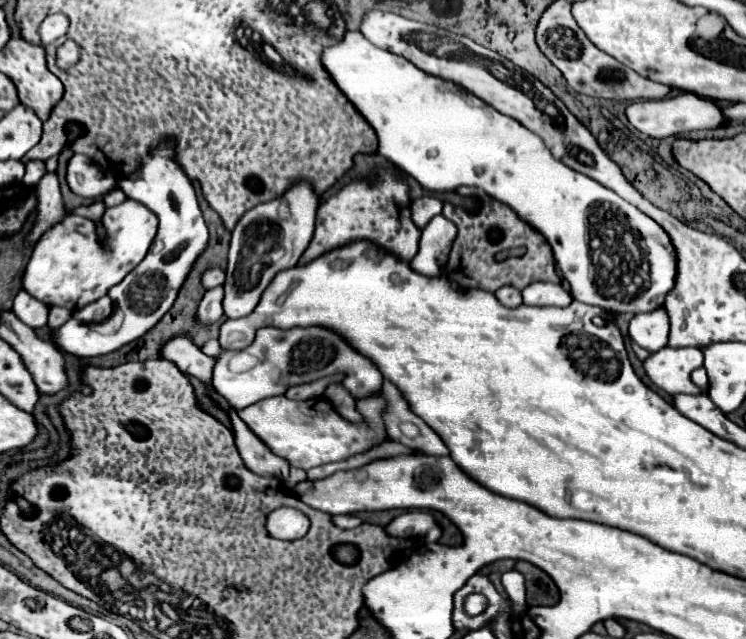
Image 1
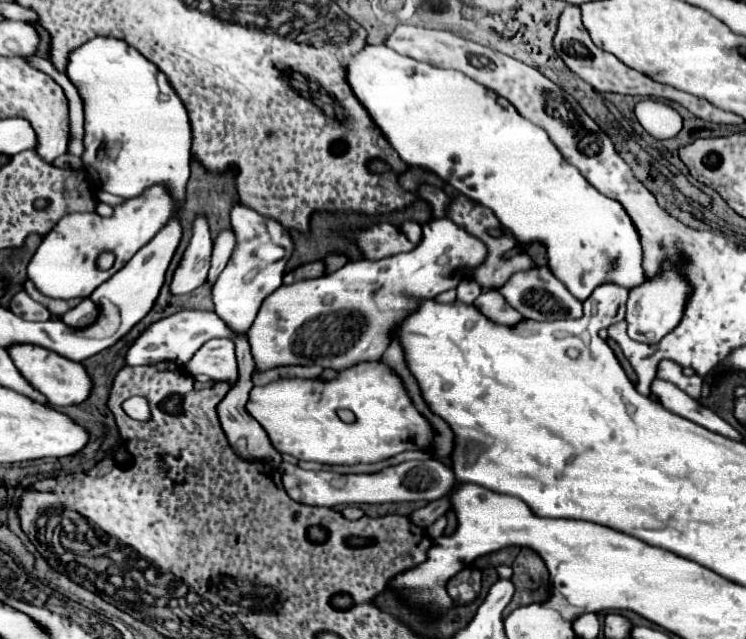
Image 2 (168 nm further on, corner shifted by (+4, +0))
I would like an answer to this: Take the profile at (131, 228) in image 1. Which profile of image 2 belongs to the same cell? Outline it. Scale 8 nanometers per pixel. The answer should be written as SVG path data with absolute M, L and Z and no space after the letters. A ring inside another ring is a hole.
M152 187L146 195L128 199L114 207L112 217L100 217L96 213L70 213L62 217L54 229L42 239L32 255L26 273L36 289L52 299L90 297L92 291L118 273L170 219L174 203L164 187ZM100 251L112 251L116 255L114 265L108 271L96 267Z

